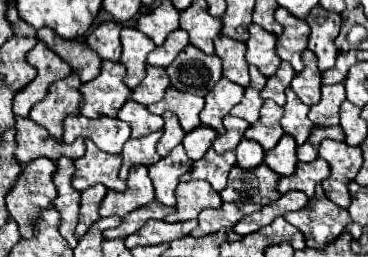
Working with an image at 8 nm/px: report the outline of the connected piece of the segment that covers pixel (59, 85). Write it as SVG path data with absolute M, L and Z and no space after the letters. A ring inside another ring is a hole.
M76 74L52 84L52 88L48 88L48 96L30 112L30 118L44 126L58 142L62 142L62 120L80 112L80 84L82 82Z

